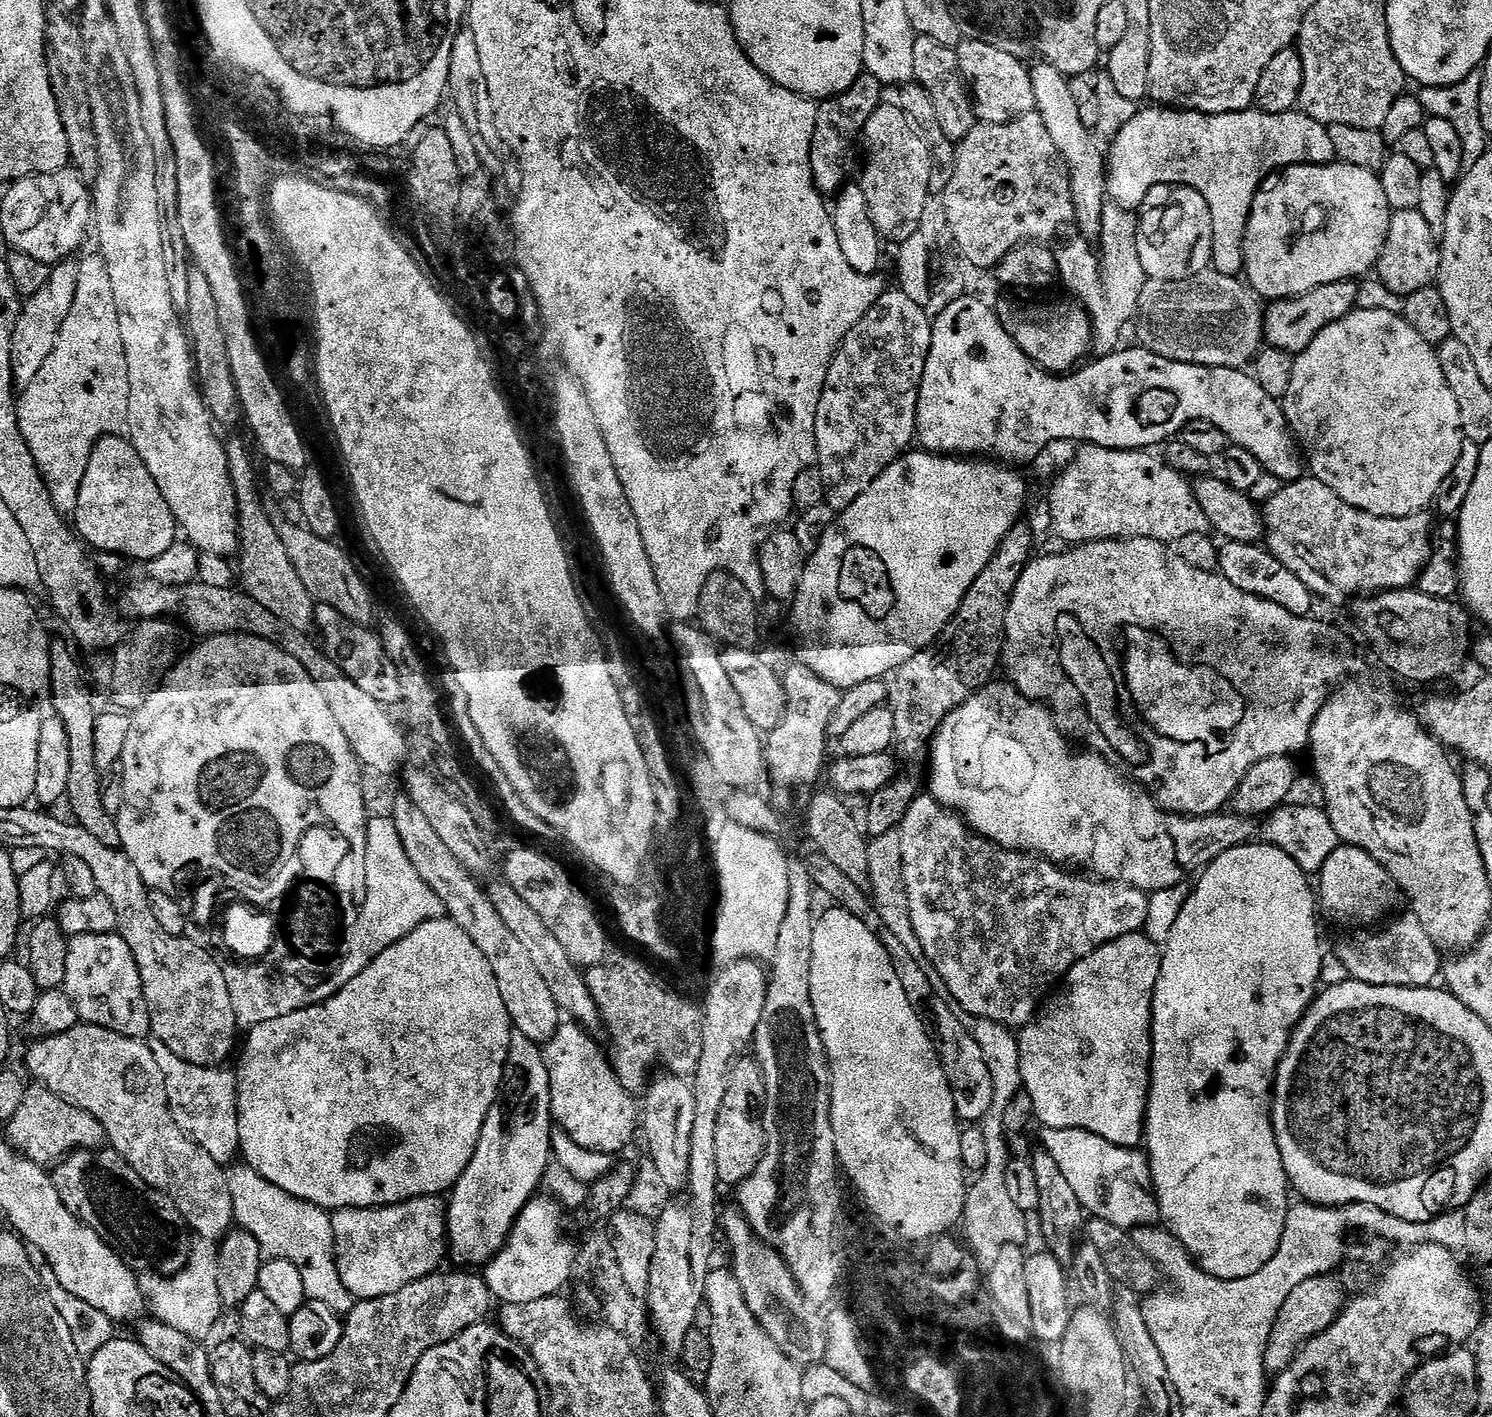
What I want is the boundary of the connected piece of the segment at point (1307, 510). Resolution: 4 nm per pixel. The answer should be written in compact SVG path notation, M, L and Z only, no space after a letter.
M1311 474L1285 483L1262 504L1268 551L1274 558L1278 558L1278 562L1282 562L1282 566L1286 566L1286 570L1290 570L1290 574L1298 574L1298 578L1306 582L1313 597L1320 599L1321 596L1332 604L1340 604L1348 599L1351 601L1365 594L1412 588L1417 583L1432 548L1434 529L1428 515L1427 511L1415 512L1412 516L1402 518L1382 518L1378 514L1366 514L1366 510L1358 510L1342 502L1342 498L1338 498L1338 494L1334 494L1334 490L1326 486L1326 482L1318 482Z

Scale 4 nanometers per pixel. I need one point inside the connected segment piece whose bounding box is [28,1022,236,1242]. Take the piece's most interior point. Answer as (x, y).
(115, 1077)

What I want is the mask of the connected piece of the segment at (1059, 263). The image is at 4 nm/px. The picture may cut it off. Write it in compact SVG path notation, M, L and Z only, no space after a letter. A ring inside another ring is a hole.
M1105 203L1098 235L1100 256L1089 241L1075 238L1055 249L1056 274L1059 283L1073 292L1075 299L1092 319L1092 348L1097 357L1108 356L1121 347L1120 331L1136 318L1138 298L1142 298L1145 274L1138 259L1138 216L1133 209Z

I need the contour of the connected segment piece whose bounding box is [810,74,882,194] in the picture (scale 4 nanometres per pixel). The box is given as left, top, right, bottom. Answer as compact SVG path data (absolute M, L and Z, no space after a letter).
M861 74L851 86L837 96L819 101L816 109L816 125L810 142L810 170L821 194L835 194L849 183L852 167L858 164L858 145L866 122L882 103L882 85L878 78Z

